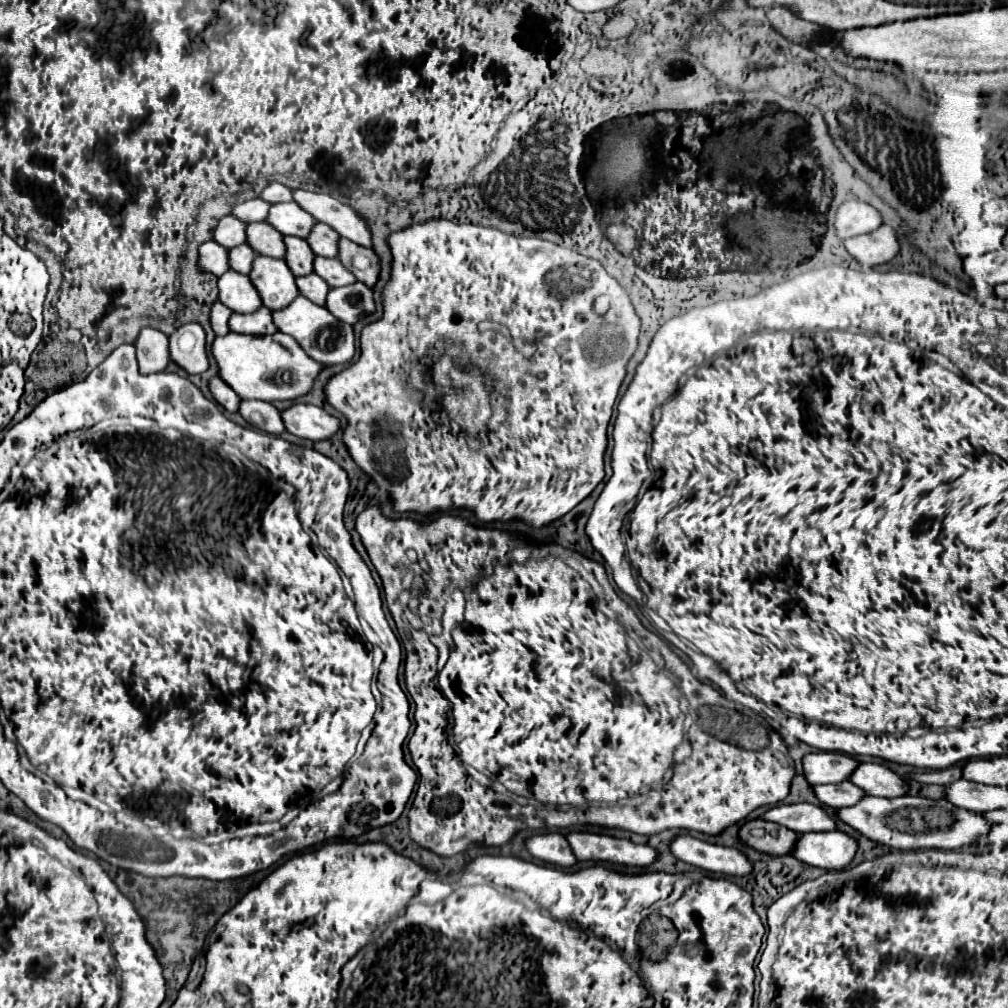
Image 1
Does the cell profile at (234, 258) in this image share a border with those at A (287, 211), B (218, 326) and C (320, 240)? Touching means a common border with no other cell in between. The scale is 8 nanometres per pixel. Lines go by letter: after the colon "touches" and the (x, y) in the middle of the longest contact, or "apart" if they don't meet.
A: apart
B: apart
C: apart

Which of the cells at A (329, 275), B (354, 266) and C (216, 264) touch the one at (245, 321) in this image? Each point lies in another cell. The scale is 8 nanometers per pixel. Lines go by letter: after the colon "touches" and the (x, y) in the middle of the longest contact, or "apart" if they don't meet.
A: apart
B: apart
C: apart

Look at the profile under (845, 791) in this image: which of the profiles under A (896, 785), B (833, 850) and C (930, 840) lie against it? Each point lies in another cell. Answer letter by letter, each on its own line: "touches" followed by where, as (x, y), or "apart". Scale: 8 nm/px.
A: touches (856, 786)
B: apart
C: touches (849, 806)

